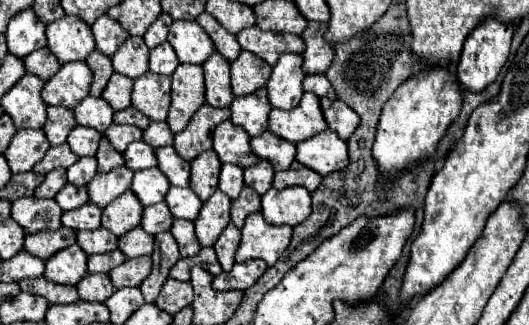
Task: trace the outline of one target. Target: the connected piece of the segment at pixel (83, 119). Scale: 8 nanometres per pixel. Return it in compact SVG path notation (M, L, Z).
M86 96L76 108L74 108L74 118L80 126L94 128L98 132L104 132L112 124L112 114L114 110L104 98L92 98Z

